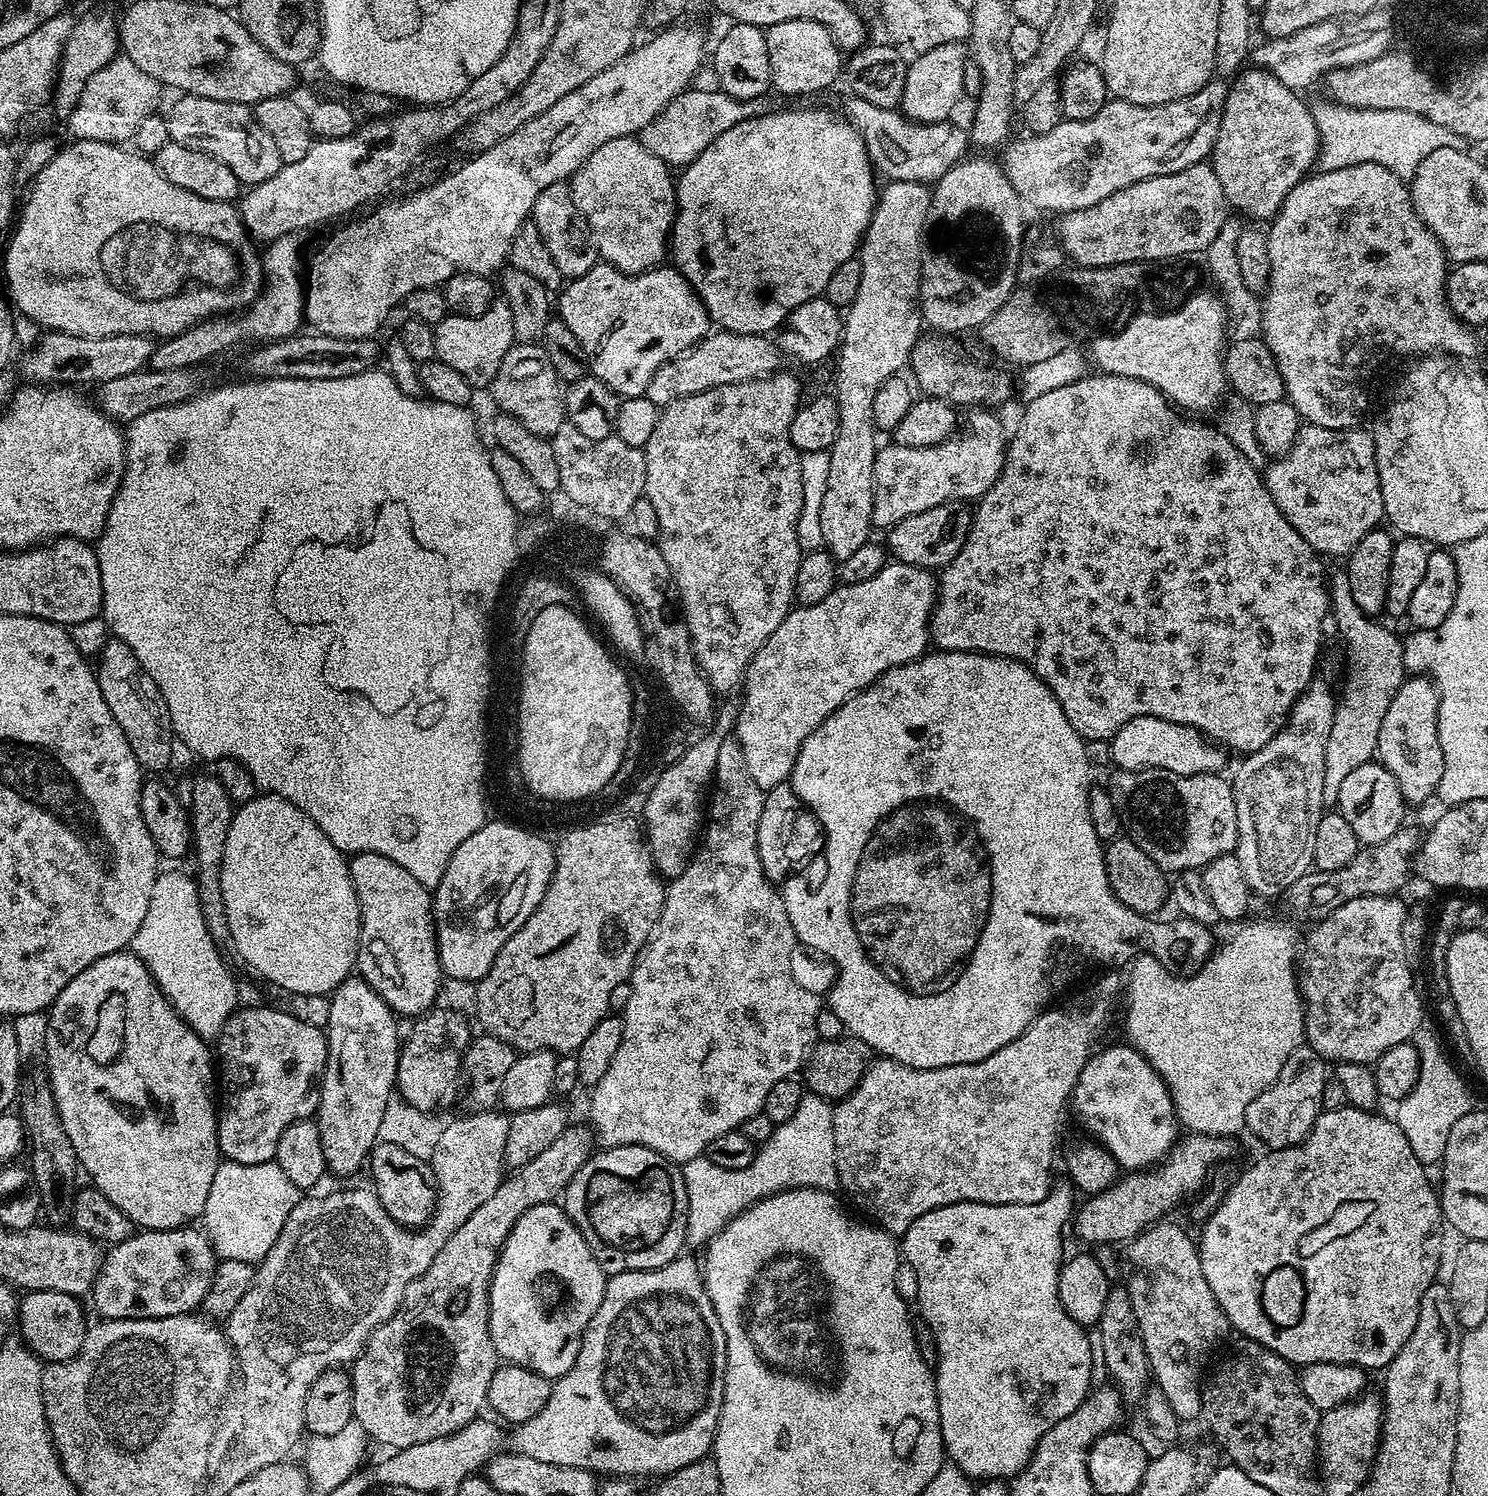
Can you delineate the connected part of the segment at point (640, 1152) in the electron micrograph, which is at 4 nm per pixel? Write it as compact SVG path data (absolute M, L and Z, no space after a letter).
M640 1144L608 1146L600 1151L604 1152L589 1155L562 1193L562 1207L582 1234L586 1246L590 1246L590 1254L594 1254L598 1266L614 1277L620 1272L651 1272L677 1259L681 1255L680 1247L686 1244L688 1231L683 1175L675 1176L663 1156Z

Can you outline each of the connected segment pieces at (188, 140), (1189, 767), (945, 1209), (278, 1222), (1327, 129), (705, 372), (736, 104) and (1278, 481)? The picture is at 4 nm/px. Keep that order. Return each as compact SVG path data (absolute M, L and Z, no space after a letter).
M187 94L181 95L179 99L172 113L166 116L170 140L182 142L182 146L190 146L194 150L202 150L218 158L218 162L226 162L226 166L234 170L244 186L261 184L266 182L266 178L278 174L282 167L278 146L274 146L274 138L262 130L256 121L255 111L249 105Z
M1139 716L1126 722L1111 737L1112 760L1120 770L1139 770L1142 768L1158 768L1173 772L1179 776L1198 776L1216 774L1224 764L1223 747L1205 738L1196 728L1185 724L1166 722L1153 716Z
M1065 1182L1051 1189L1049 1195L1044 1200L1038 1201L1036 1204L974 1204L965 1202L963 1204L947 1204L941 1208L931 1208L926 1214L922 1214L922 1218L918 1218L909 1226L907 1232L902 1237L902 1256L908 1259L910 1267L916 1271L916 1296L920 1299L919 1315L929 1324L930 1330L933 1332L933 1338L936 1340L936 1354L938 1363L934 1368L934 1375L936 1377L936 1397L938 1398L938 1410L940 1411L940 1429L942 1430L942 1438L944 1439L944 1446L947 1455L950 1457L951 1463L960 1468L970 1478L977 1478L981 1476L984 1480L1000 1480L1003 1476L1007 1478L1015 1477L1017 1474L1024 1471L1028 1466L1028 1461L1031 1460L1033 1452L1036 1447L1040 1445L1040 1439L1051 1430L1058 1422L1062 1422L1062 1418L1066 1418L1070 1414L1074 1414L1074 1410L1078 1410L1078 1406L1090 1394L1090 1389L1093 1387L1092 1373L1094 1367L1092 1364L1092 1354L1090 1350L1090 1342L1088 1341L1088 1332L1078 1323L1074 1322L1074 1318L1070 1318L1070 1314L1066 1314L1066 1310L1060 1301L1060 1269L1062 1267L1062 1259L1060 1260L1060 1235L1064 1232L1064 1223L1069 1223L1070 1217L1074 1212L1074 1204L1072 1208L1072 1192L1074 1188L1071 1183Z
M231 1162L221 1163L218 1171L214 1174L214 1182L210 1182L210 1194L206 1198L206 1206L204 1207L204 1214L202 1217L202 1228L206 1233L208 1239L211 1240L212 1249L215 1255L223 1260L237 1260L238 1262L244 1262L251 1265L255 1265L257 1262L263 1260L264 1256L274 1246L274 1242L282 1234L282 1226L288 1220L290 1210L294 1210L294 1206L302 1198L301 1189L294 1186L294 1182L290 1182L290 1178L286 1178L286 1174L282 1174L280 1167L275 1162L269 1162L267 1164L233 1164Z
M1327 102L1312 104L1312 121L1316 123L1316 132L1320 135L1318 145L1318 164L1325 172L1342 170L1346 166L1374 162L1390 169L1401 178L1411 178L1434 150L1449 148L1465 151L1466 140L1455 136L1449 128L1438 126L1425 120L1423 116L1413 116L1410 112L1397 112L1396 120L1384 120L1386 112L1382 109L1349 108L1344 104Z
M718 330L703 338L681 357L664 363L648 383L645 397L659 408L667 407L684 396L714 389L720 385L740 384L742 381L775 375L784 367L784 354L771 337L761 333Z
M685 90L679 96L658 112L644 128L640 129L638 139L640 144L657 161L668 164L687 166L718 134L724 134L730 126L736 126L742 120L755 116L764 116L773 111L771 95L765 94L749 100L735 100L733 96L718 91L714 94L702 94L702 90Z
M1305 423L1294 446L1290 446L1286 455L1275 457L1268 472L1263 473L1268 493L1272 495L1290 526L1294 526L1294 530L1302 534L1302 538L1316 553L1325 557L1347 557L1352 547L1385 519L1379 466L1376 464L1376 441L1371 431L1363 432L1362 429L1360 426L1323 428L1317 424Z

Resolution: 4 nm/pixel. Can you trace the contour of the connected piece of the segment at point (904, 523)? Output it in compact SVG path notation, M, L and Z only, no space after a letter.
M951 500L930 510L910 515L887 529L884 542L887 551L903 564L913 564L919 568L942 570L952 563L968 539L971 528L971 511L959 508L957 501Z

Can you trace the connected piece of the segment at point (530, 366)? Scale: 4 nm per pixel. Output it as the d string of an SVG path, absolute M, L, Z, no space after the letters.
M514 343L506 358L502 358L502 366L498 366L490 391L501 413L518 418L528 430L534 430L534 434L550 438L566 422L566 396L562 391L562 381L539 343Z

